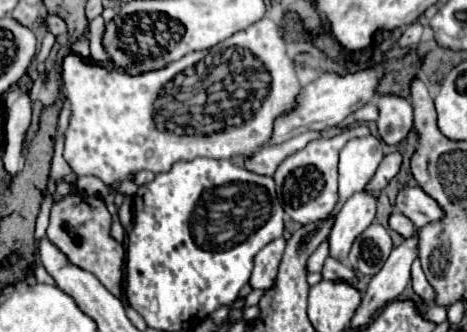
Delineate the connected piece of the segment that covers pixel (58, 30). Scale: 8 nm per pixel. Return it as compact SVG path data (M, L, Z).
M45 16L43 18L43 24L49 28L49 32L51 34L63 34L65 30L67 30L67 26L65 26L65 22L59 18L59 16Z

